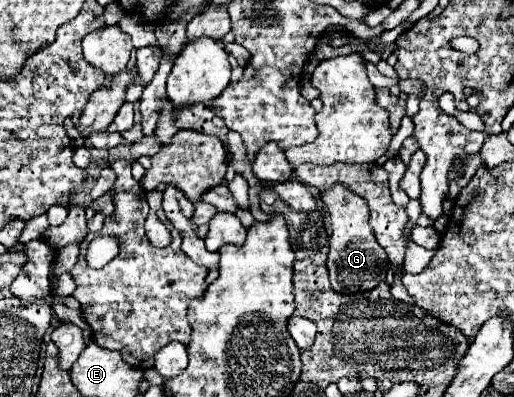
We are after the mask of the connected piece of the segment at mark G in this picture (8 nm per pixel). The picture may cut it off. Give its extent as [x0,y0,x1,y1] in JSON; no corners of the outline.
[321,186,387,294]

